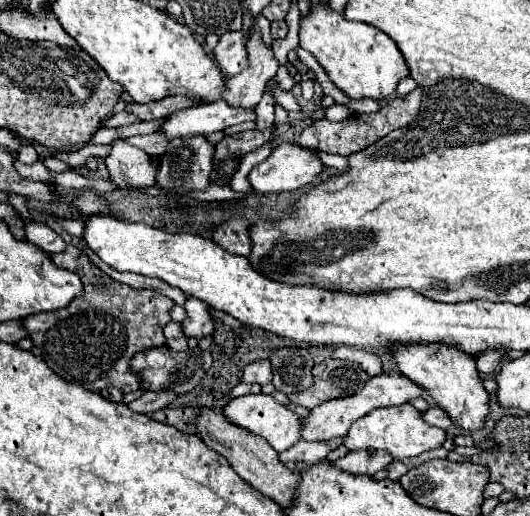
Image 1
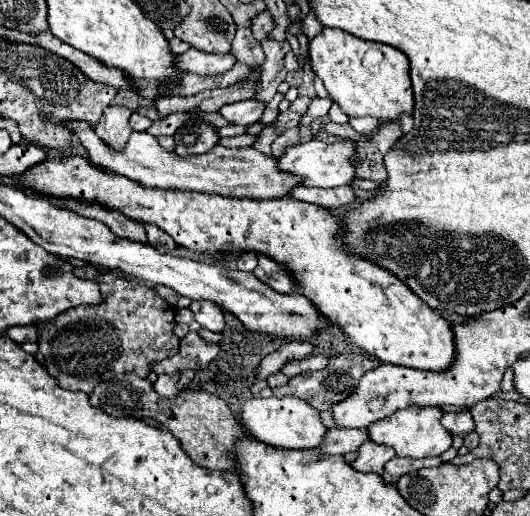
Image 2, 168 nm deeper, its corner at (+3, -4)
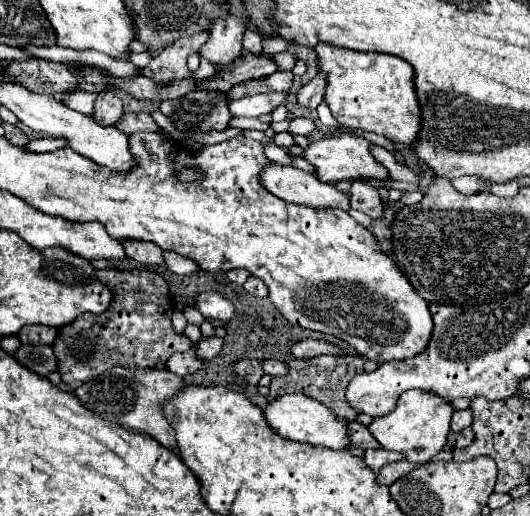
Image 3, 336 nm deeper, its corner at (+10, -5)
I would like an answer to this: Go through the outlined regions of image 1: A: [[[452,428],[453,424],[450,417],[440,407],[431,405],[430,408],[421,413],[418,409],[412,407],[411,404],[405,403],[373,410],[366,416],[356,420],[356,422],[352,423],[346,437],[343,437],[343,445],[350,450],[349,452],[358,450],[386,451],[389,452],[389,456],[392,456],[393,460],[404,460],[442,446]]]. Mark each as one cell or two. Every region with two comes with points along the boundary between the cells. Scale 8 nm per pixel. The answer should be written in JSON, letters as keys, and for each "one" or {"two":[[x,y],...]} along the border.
{"A":{"two":[[421,413],[420,416],[429,425],[435,425],[448,432]]}}

